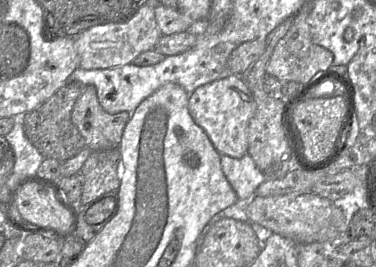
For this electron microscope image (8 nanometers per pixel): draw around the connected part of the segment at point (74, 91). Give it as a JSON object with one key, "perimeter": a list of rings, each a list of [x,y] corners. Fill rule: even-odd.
{"perimeter":[[[67,82],[43,104],[20,117],[27,139],[43,157],[62,163],[86,147],[84,138],[71,118],[73,106],[84,88],[85,86],[79,82]]]}

